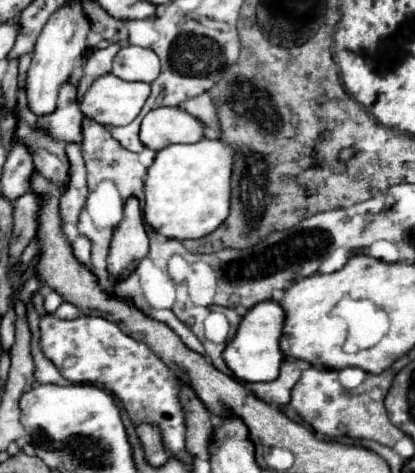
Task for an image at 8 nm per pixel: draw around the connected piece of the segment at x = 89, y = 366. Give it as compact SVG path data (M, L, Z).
M43 315L41 319L41 347L47 359L55 363L63 377L73 383L97 383L123 401L135 425L149 421L161 427L163 445L171 455L185 453L185 425L183 411L177 399L179 381L171 369L145 343L125 335L119 325L105 317L79 317L73 321Z

